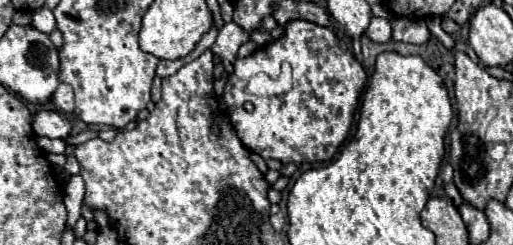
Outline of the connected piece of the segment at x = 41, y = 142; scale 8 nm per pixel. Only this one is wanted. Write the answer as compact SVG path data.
M38 138L38 146L48 154L64 154L66 144L58 138Z

